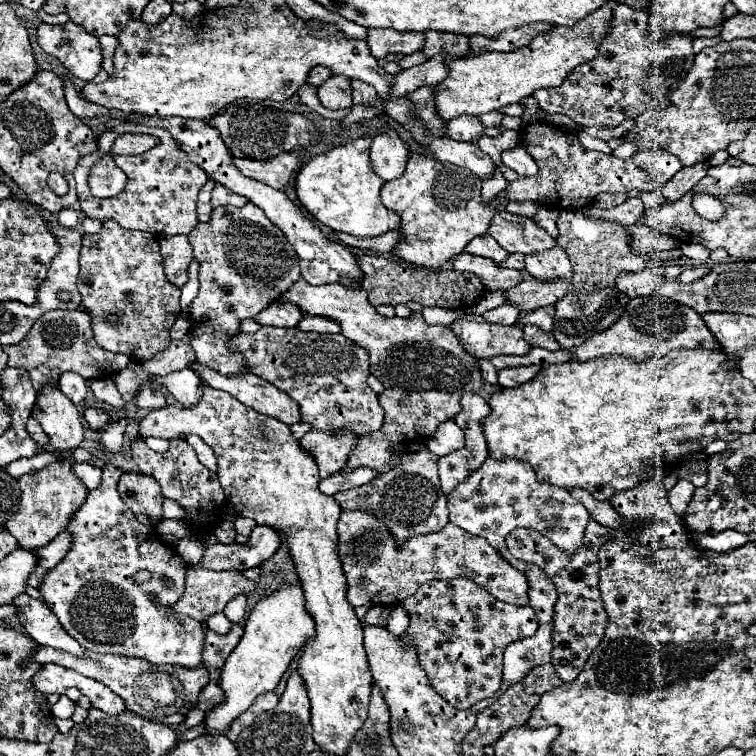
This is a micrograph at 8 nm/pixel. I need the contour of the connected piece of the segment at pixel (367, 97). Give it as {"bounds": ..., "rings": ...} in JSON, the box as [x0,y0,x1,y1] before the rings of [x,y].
{"bounds":[352,80,376,106],"rings":[[[354,80],[356,86],[352,86],[352,100],[354,104],[364,104],[364,106],[370,106],[372,100],[376,98],[376,88],[370,86],[370,84],[364,84],[360,80]]]}

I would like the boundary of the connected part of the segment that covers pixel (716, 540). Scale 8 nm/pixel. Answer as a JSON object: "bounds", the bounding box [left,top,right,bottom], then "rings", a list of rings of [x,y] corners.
{"bounds":[690,530,748,552],"rings":[[[724,530],[720,534],[696,534],[696,532],[690,532],[690,538],[696,546],[700,548],[708,548],[708,550],[714,550],[714,552],[726,552],[726,550],[732,550],[736,546],[742,546],[748,542],[748,538],[744,538],[742,532],[736,532],[736,530]]]}

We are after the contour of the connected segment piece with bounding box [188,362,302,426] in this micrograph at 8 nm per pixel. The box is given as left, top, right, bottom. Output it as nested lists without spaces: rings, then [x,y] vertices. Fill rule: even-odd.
[[[192,362],[188,368],[192,368],[212,388],[230,392],[244,406],[254,408],[260,414],[272,416],[288,426],[298,424],[302,420],[298,402],[294,402],[284,390],[278,390],[274,384],[266,382],[256,374],[222,376],[222,374],[216,374],[214,370],[204,370],[204,366],[196,366],[196,362]]]

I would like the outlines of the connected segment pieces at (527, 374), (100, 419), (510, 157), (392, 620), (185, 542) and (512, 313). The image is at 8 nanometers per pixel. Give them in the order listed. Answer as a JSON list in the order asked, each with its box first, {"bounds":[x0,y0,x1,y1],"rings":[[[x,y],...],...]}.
[{"bounds":[498,366,540,388],"rings":[[[518,366],[518,368],[504,368],[498,372],[498,382],[504,388],[514,388],[520,386],[524,382],[528,382],[530,378],[534,378],[540,372],[540,366]]]},{"bounds":[84,408,110,430],"rings":[[[88,408],[84,412],[84,418],[90,428],[94,428],[94,430],[100,430],[100,428],[104,428],[104,424],[108,422],[108,418],[110,418],[110,416],[108,416],[104,410]]]},{"bounds":[502,146,538,176],"rings":[[[522,146],[512,148],[512,150],[504,150],[502,164],[506,168],[514,170],[518,176],[536,176],[538,174],[538,166],[536,166],[534,158]]]},{"bounds":[386,604,410,636],"rings":[[[400,604],[400,606],[396,606],[390,614],[392,614],[392,616],[388,618],[386,628],[388,628],[392,634],[396,634],[396,636],[404,634],[406,628],[410,626],[410,614],[408,614],[408,610]]]},{"bounds":[176,538,204,564],"rings":[[[182,538],[178,542],[176,550],[188,564],[196,564],[204,554],[204,544],[200,540],[196,540],[196,538]]]},{"bounds":[484,304,520,326],"rings":[[[502,304],[502,306],[494,308],[494,310],[484,312],[484,320],[486,320],[486,322],[506,324],[506,326],[516,324],[518,316],[520,316],[520,306],[516,306],[516,304]]]}]

